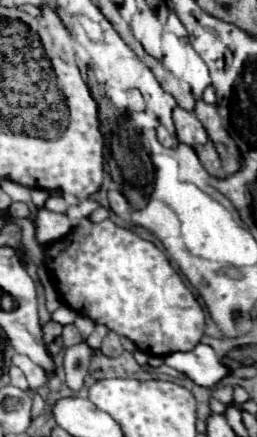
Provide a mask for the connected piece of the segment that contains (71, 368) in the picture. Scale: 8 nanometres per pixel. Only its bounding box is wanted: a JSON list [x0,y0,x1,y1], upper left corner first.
[64,342,92,392]

